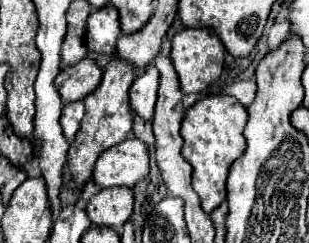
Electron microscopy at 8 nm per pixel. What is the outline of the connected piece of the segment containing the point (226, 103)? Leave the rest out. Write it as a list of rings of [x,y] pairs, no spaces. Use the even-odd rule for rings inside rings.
[[[216,94],[198,100],[186,110],[182,118],[182,156],[192,164],[192,188],[202,200],[202,210],[208,214],[226,200],[226,178],[230,164],[246,150],[246,140],[242,134],[246,126],[246,116],[246,108],[236,98],[228,94]]]

